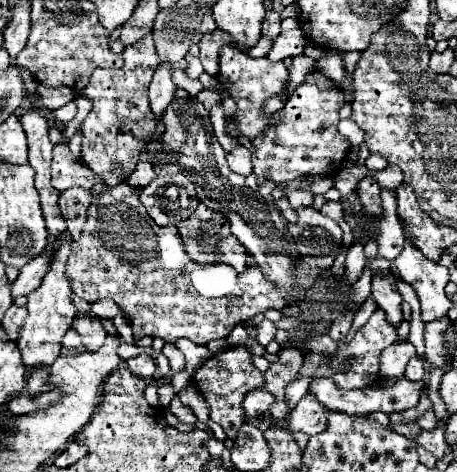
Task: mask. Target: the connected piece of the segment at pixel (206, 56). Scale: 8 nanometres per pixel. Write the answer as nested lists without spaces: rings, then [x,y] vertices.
[[[218,28],[200,38],[200,42],[198,42],[200,62],[202,62],[202,66],[208,74],[216,76],[216,72],[218,72],[218,52],[226,44],[232,44],[232,38],[228,36],[228,32],[220,32]]]

